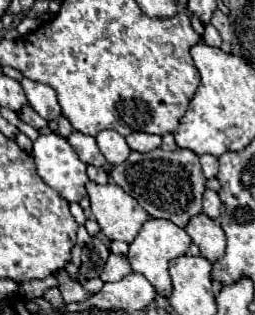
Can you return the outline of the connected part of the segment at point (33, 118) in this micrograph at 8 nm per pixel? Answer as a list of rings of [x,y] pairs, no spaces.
[[[29,103],[19,111],[19,119],[21,119],[21,121],[25,121],[27,125],[35,127],[35,129],[47,127],[47,121],[45,121],[45,119],[41,119],[41,117],[39,117],[39,113],[37,113]]]

